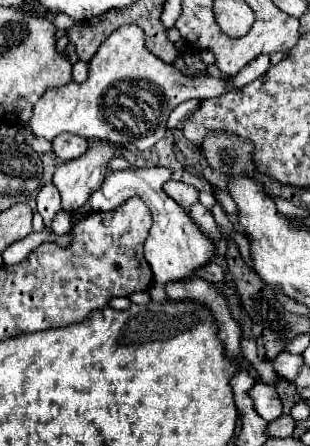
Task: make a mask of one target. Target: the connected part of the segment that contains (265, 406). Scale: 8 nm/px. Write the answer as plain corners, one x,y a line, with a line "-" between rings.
258,381
252,389
250,389
250,397
254,399
254,409
256,413
266,419
266,421
274,421
282,415
282,401
276,395
272,385
266,385
262,381

